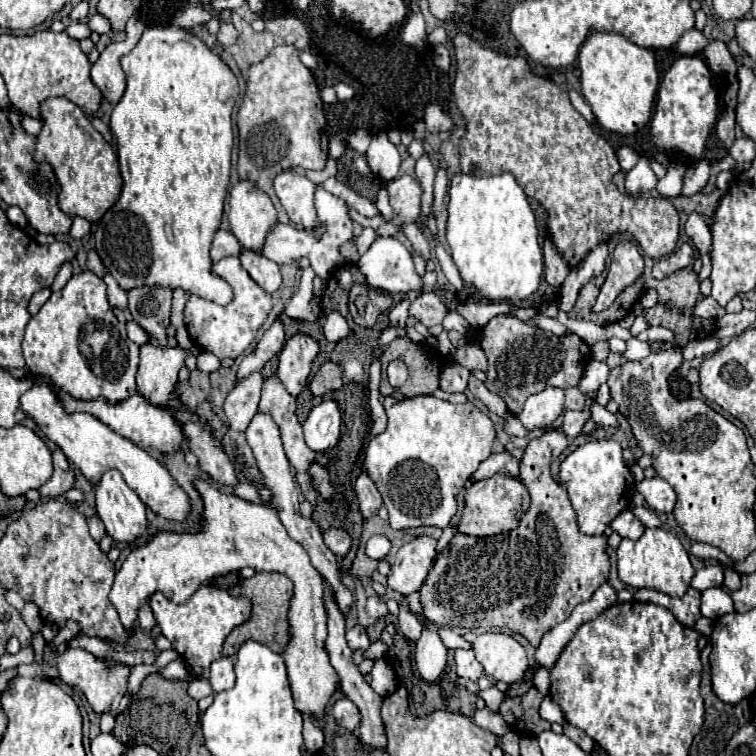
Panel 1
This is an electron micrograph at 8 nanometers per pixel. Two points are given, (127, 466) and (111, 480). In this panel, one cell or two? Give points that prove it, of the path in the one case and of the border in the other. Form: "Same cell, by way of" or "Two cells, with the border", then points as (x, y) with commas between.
Two cells, with the border (94, 484), (99, 481), (100, 476), (105, 471), (116, 469), (123, 476), (125, 483), (139, 495), (139, 499), (145, 503), (148, 510)

